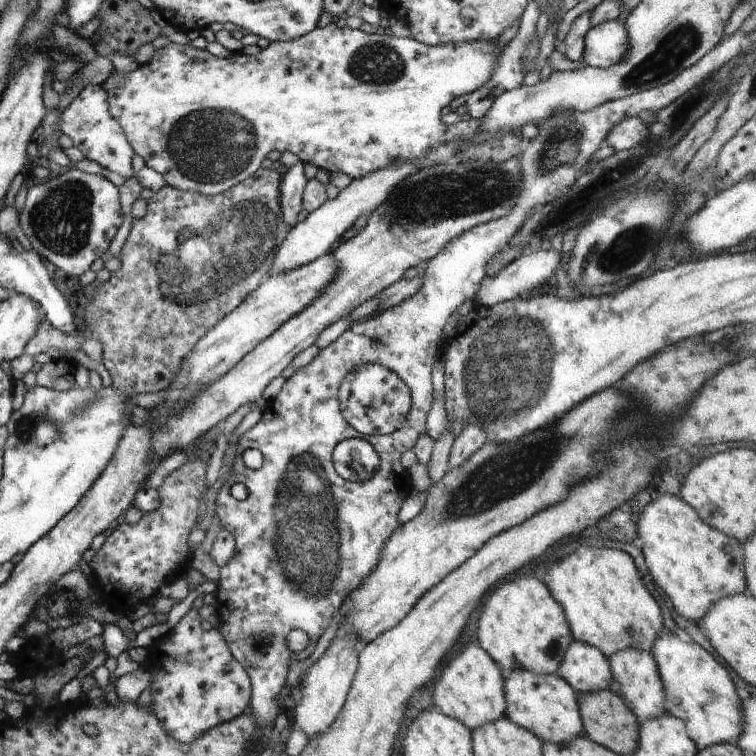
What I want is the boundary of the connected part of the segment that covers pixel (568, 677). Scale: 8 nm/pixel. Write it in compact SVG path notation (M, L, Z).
M572 639L564 654L557 674L562 677L575 692L598 692L608 690L613 681L609 659L600 650L584 642Z

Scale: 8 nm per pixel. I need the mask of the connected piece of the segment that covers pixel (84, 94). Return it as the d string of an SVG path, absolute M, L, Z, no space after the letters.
M86 84L62 112L59 126L61 132L66 134L72 140L72 144L84 154L84 158L97 162L122 178L134 175L132 170L134 149L130 146L122 126L108 112L108 94L101 84Z

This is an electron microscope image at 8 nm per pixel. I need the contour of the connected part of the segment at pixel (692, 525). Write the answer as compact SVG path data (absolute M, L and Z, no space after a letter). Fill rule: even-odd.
M662 494L660 498L644 506L638 516L638 538L642 542L640 548L650 576L666 592L678 614L688 620L699 624L720 598L748 593L744 576L743 545L735 538L708 526L681 497Z

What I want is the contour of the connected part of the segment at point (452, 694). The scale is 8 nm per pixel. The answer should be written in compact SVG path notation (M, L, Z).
M468 644L442 668L432 690L432 702L442 714L459 720L470 730L476 730L488 722L506 717L504 679L505 673L480 645Z

